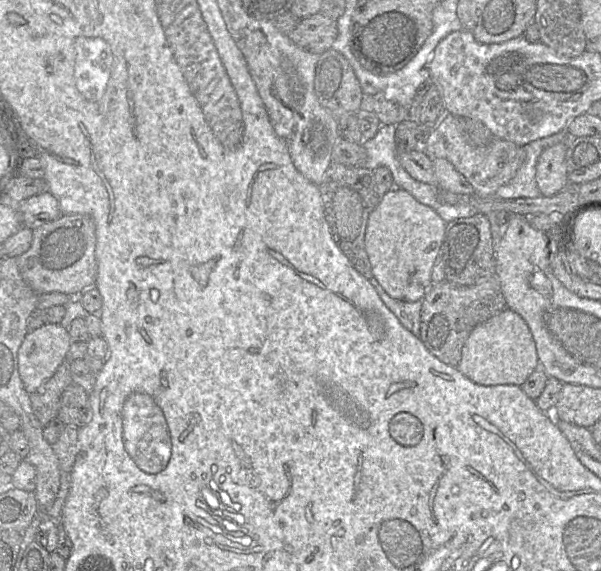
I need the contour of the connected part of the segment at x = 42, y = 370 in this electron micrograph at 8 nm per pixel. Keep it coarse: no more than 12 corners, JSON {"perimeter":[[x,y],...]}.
{"perimeter":[[60,323],[27,332],[18,369],[28,394],[67,360]]}

